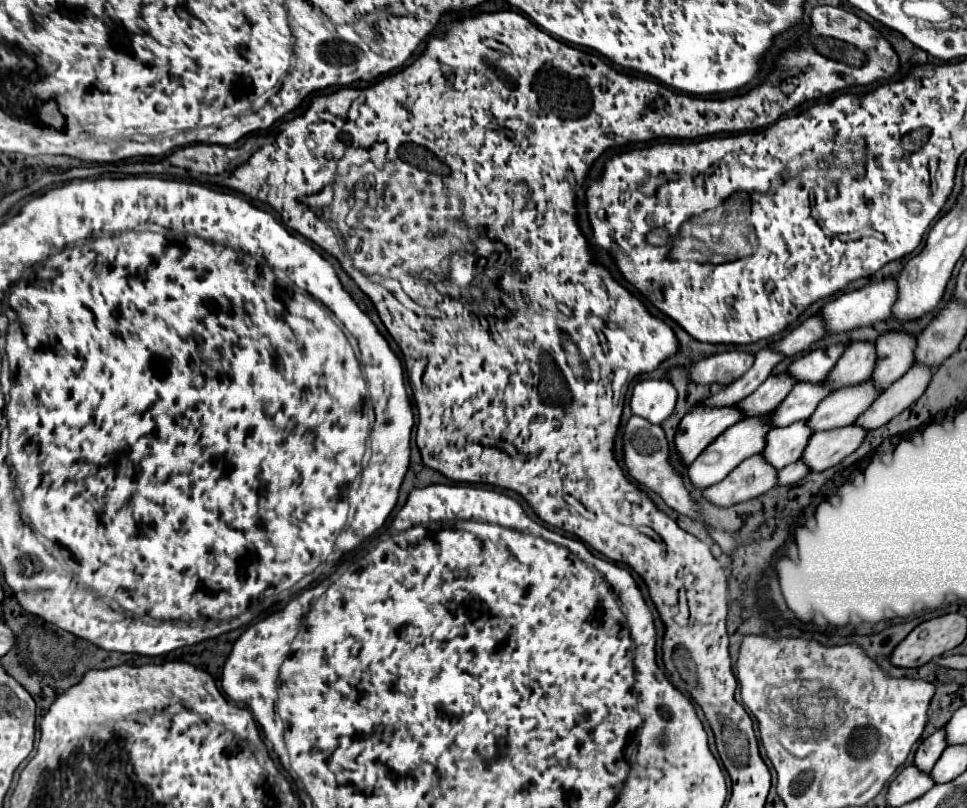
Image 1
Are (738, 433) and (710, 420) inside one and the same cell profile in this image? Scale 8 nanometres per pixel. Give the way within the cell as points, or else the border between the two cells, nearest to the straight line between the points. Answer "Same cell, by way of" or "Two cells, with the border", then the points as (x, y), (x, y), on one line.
Two cells, with the border (688, 466), (700, 456), (702, 451), (708, 448), (710, 443), (714, 442), (714, 439), (720, 433), (723, 433), (734, 423), (744, 419)

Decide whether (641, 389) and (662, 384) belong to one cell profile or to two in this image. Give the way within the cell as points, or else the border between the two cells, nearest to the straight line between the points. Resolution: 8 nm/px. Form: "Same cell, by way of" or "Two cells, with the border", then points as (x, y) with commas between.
Same cell, by way of (652, 391)

